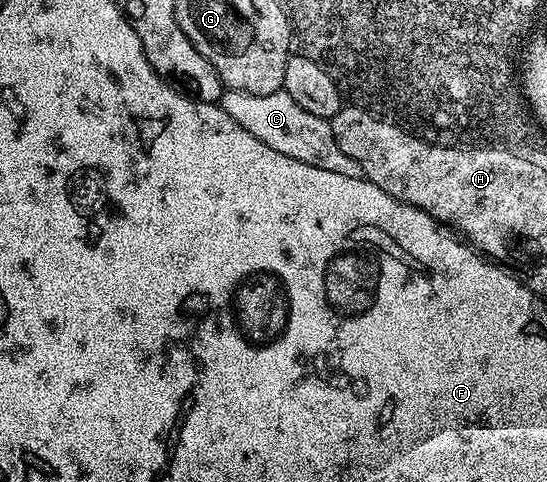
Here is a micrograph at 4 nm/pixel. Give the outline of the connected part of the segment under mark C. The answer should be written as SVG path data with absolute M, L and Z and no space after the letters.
M283 89L276 93L257 95L243 91L223 90L220 105L240 129L248 129L256 141L264 141L264 145L272 145L276 153L284 153L284 157L292 157L296 161L304 161L304 165L316 165L316 169L328 169L332 173L341 173L343 177L363 178L360 165L336 145L336 137L330 128L329 119L316 117L316 113L308 113L308 109L300 109L296 101Z

